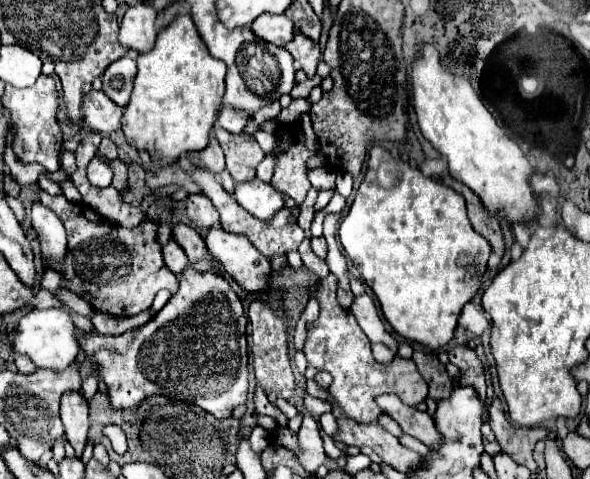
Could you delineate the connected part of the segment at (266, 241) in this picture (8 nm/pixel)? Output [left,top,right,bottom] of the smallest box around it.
[191,169,305,257]

